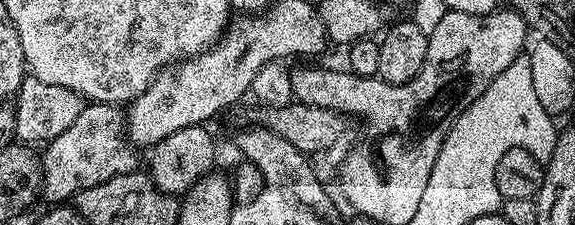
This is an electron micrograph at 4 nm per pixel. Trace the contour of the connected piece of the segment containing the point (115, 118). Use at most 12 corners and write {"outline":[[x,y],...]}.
{"outline":[[87,104],[41,150],[41,196],[69,202],[139,168],[117,104]]}

